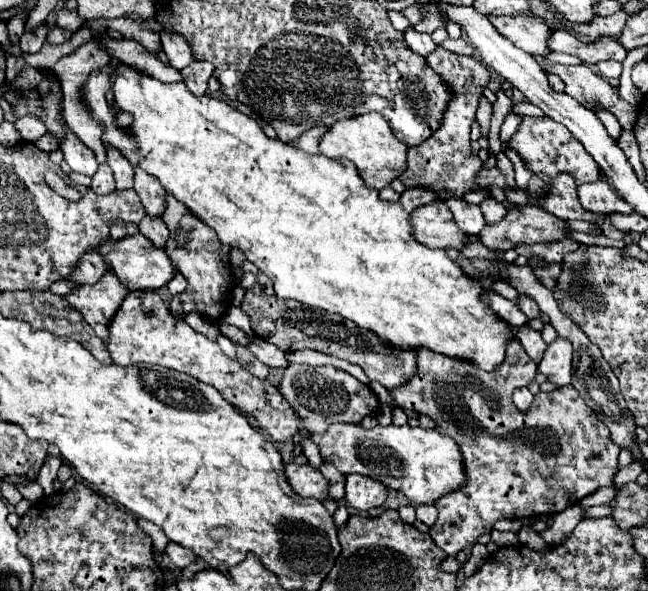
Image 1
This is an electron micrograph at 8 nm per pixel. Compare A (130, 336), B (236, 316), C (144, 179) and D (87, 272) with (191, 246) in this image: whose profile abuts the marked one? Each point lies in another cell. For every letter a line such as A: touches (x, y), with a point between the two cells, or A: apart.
A: touches (171, 313)
B: touches (224, 312)
C: touches (166, 206)
D: apart

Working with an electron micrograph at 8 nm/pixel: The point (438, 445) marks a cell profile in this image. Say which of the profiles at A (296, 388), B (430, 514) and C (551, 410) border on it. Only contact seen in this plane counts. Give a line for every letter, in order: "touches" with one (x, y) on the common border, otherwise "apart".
A: touches (334, 423)
B: touches (424, 503)
C: touches (461, 461)

